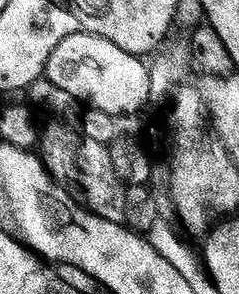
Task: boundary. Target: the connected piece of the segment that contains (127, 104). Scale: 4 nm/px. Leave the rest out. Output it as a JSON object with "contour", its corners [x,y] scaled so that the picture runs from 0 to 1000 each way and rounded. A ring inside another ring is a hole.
{"contour":[[[351,105],[305,112],[234,153],[222,180],[205,180],[188,245],[192,269],[222,276],[222,289],[272,303],[272,316],[305,316],[343,350],[439,384],[544,395],[619,361],[623,255],[619,218],[586,190],[544,187],[473,153],[473,139]]]}

